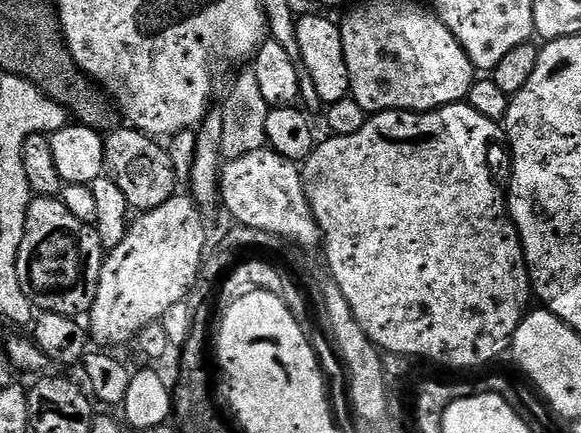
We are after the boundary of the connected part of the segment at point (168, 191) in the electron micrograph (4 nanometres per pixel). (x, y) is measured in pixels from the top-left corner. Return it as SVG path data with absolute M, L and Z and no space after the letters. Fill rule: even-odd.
M120 126L105 135L103 144L103 173L123 191L133 211L155 209L177 193L175 170L167 149L161 143L143 135L138 129Z

